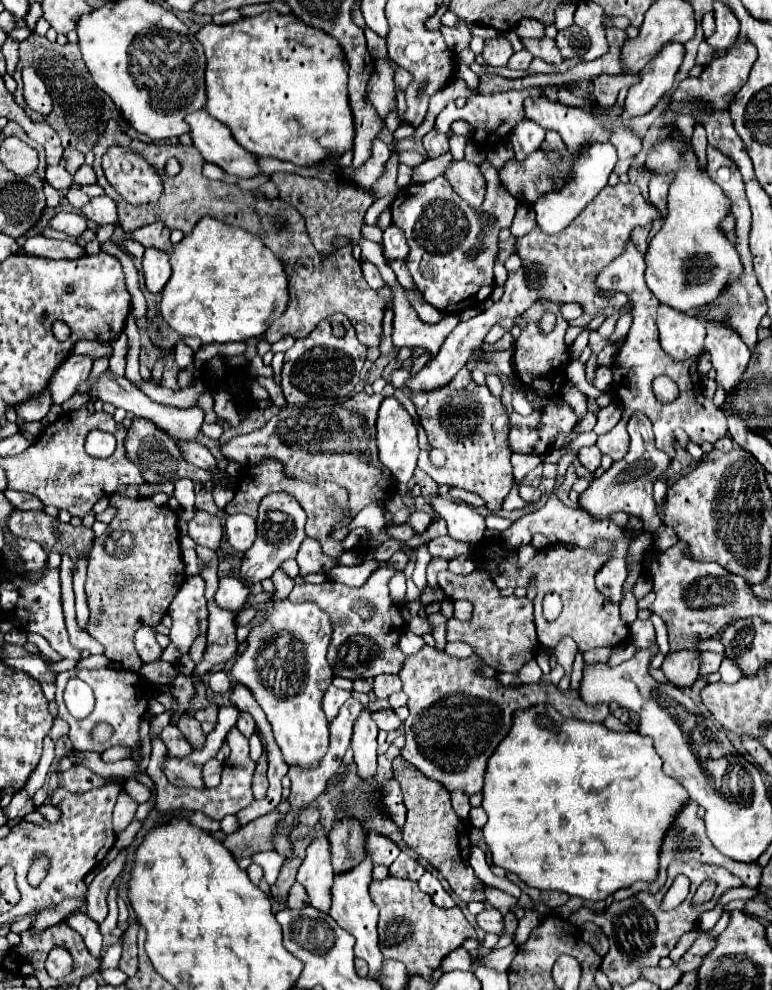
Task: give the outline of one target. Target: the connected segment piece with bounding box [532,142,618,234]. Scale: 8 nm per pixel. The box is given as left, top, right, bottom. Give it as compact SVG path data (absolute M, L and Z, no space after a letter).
M610 142L590 146L588 154L582 156L574 164L572 180L568 184L560 192L550 192L550 194L540 196L536 200L536 204L532 204L532 208L536 212L536 222L544 230L544 234L556 234L556 232L564 230L584 210L584 206L590 204L590 200L594 200L594 196L608 184L608 176L614 170L616 162L618 162L618 154L616 154L616 148L612 148Z

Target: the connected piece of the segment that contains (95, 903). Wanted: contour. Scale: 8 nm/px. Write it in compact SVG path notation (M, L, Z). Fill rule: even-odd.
M122 848L118 852L116 860L112 860L106 868L102 868L98 872L98 876L92 880L92 884L88 886L88 892L86 892L86 916L90 916L96 924L100 924L108 916L106 896L108 896L108 890L110 890L114 878L122 872L124 864L126 864L126 848Z

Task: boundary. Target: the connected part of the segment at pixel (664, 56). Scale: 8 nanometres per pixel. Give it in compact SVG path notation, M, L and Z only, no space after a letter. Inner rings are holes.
M668 44L652 58L652 62L648 62L648 66L638 72L642 82L628 90L622 120L642 116L658 104L664 92L670 90L674 74L684 60L684 54L686 48L682 44Z

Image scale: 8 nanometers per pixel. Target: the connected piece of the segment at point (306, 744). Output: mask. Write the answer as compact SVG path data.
M272 596L270 602L272 602L272 610L266 614L262 622L256 622L250 628L250 634L246 638L248 642L246 652L236 658L230 670L230 676L236 682L244 684L252 692L260 708L264 710L272 726L274 740L280 746L286 764L314 768L322 760L324 752L328 750L328 720L322 710L322 696L334 680L332 666L326 660L326 650L332 636L332 622L330 622L330 616L312 602L292 604L288 598L278 600L276 596Z

